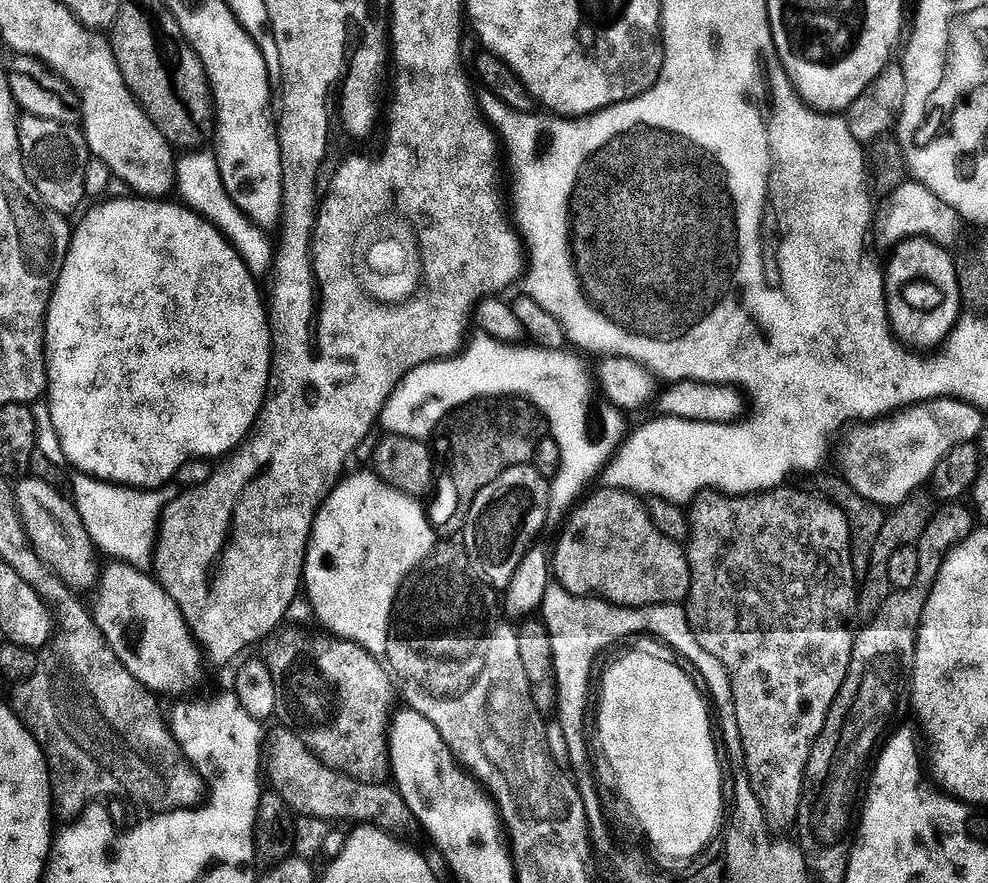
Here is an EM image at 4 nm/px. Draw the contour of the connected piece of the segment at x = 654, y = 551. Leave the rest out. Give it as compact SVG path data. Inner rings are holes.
M607 486L601 489L592 497L589 495L563 525L564 533L556 544L556 556L554 552L554 576L560 579L557 580L559 587L565 588L571 596L599 598L626 608L649 608L655 604L687 601L692 581L687 551L660 533L650 518L645 501L637 493Z

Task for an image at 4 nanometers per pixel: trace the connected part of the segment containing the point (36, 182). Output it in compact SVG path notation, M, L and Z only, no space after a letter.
M27 114L21 115L19 121L18 146L22 150L26 178L30 178L34 190L38 190L47 208L65 218L71 217L71 212L86 200L84 182L86 162L90 159L88 139L75 124L63 124Z

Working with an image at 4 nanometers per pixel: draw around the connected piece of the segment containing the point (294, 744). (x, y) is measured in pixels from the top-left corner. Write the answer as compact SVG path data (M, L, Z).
M291 727L267 733L262 748L263 764L272 783L269 784L271 791L281 797L285 809L293 808L297 817L309 816L327 822L337 820L347 826L371 826L397 838L408 838L412 831L417 831L416 815L406 806L399 790L385 783L366 784L328 768Z

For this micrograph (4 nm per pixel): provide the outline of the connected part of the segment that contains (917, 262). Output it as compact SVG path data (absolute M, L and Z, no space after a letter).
M906 239L894 248L896 257L888 264L884 276L884 301L888 304L888 322L892 335L901 345L932 348L943 345L962 316L957 261L952 261L945 249L926 239Z

